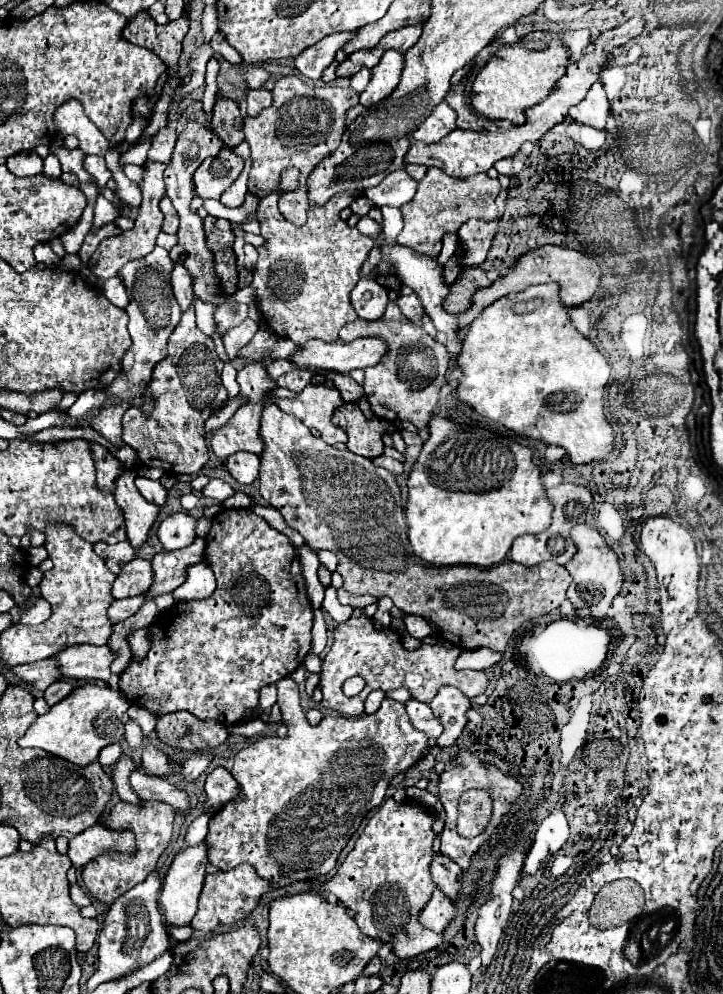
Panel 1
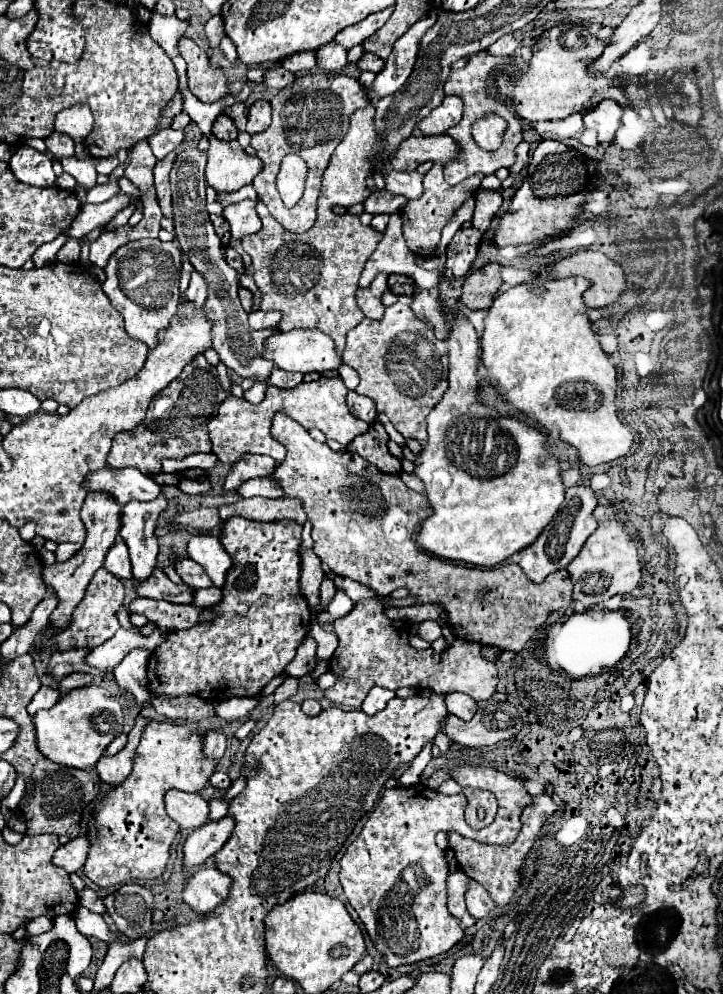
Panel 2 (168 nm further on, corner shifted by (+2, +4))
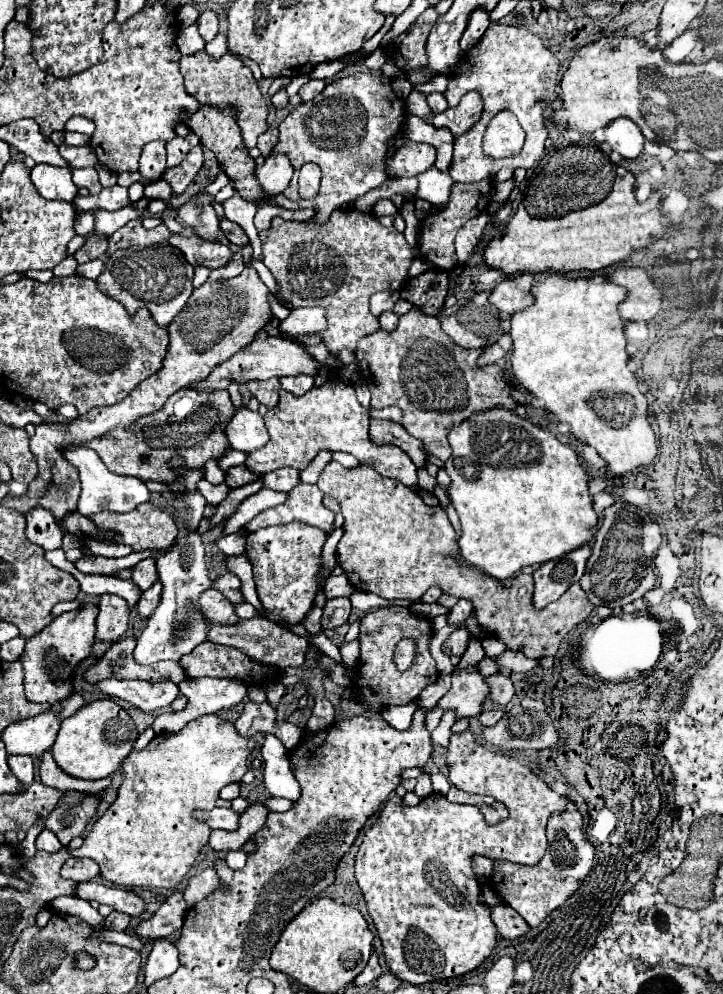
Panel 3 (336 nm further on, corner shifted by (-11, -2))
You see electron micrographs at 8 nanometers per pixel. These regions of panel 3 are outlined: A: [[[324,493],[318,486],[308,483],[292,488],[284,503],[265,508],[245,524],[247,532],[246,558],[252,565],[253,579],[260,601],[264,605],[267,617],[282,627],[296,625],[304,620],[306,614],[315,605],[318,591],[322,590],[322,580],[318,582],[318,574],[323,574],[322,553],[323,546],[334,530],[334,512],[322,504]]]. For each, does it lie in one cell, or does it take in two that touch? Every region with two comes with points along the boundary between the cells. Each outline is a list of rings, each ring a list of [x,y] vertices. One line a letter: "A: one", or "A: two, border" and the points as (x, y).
A: two, border (247, 534), (260, 527), (284, 524), (293, 519), (299, 519), (316, 525), (327, 534)

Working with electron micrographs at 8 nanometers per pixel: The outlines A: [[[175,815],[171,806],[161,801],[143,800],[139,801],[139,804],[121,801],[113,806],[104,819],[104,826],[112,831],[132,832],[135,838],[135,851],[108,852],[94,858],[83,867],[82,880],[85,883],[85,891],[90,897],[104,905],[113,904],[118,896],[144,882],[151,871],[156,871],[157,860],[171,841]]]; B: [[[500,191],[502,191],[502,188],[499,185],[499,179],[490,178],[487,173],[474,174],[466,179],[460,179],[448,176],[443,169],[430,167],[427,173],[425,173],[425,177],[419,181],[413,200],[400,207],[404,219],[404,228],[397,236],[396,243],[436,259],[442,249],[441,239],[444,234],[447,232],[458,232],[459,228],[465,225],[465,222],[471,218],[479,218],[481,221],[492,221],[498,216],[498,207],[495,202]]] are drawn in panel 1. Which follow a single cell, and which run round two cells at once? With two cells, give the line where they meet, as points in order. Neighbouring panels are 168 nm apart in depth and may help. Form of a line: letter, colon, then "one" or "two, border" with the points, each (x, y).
A: one
B: one

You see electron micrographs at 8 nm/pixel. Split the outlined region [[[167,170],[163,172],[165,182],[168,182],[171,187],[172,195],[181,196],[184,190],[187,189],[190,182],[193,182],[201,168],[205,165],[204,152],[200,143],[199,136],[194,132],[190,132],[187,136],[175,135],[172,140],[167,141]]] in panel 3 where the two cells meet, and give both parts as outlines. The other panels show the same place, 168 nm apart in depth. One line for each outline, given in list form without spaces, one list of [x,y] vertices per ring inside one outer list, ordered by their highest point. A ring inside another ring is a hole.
[[[190,132],[187,136],[175,135],[172,140],[167,141],[167,169],[179,166],[186,155],[190,153],[190,150],[198,144],[201,144],[200,138],[194,132]]]
[[[198,144],[190,150],[184,161],[174,168],[169,168],[163,172],[165,182],[171,187],[172,195],[181,196],[187,189],[190,182],[193,182],[201,168],[205,165],[204,152],[202,145]]]

